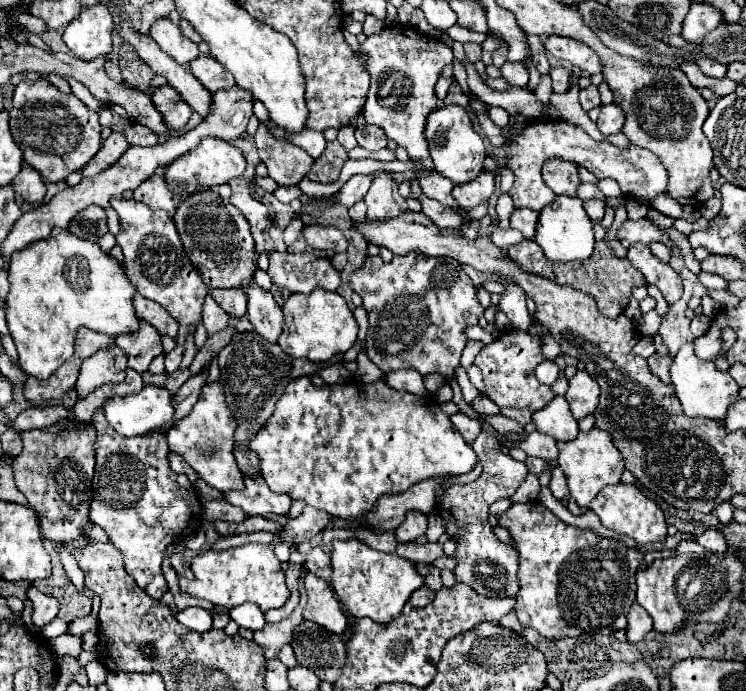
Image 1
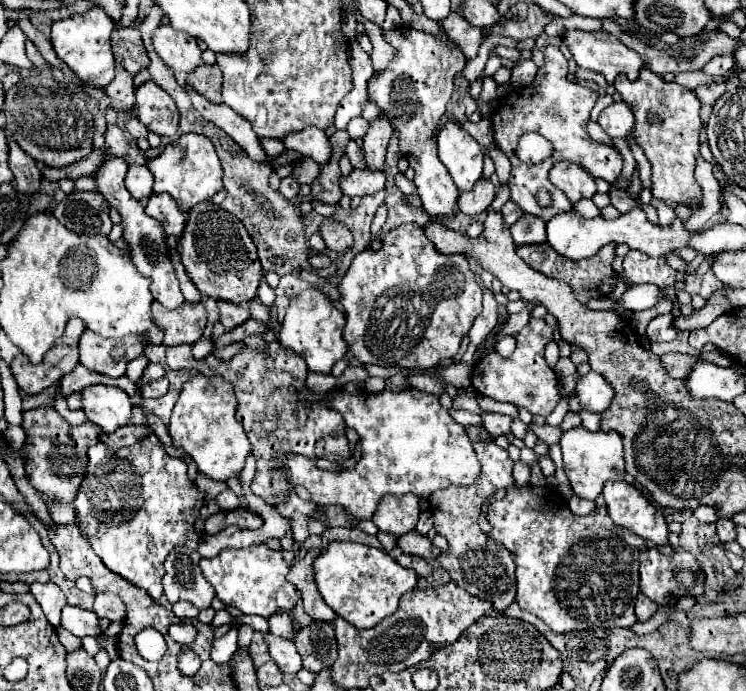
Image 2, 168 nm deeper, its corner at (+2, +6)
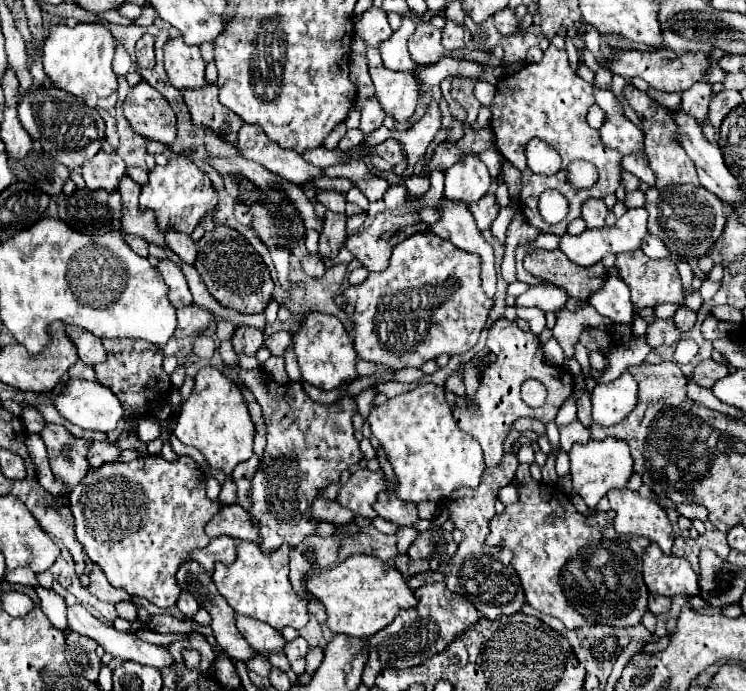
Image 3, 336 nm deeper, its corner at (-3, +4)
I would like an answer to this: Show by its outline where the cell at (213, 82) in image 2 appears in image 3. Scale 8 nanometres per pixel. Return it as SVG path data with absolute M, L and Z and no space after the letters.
M206 84L198 90L182 90L182 98L190 110L192 124L208 126L228 144L238 142L238 130L244 122L238 114L218 102L218 88L214 84Z

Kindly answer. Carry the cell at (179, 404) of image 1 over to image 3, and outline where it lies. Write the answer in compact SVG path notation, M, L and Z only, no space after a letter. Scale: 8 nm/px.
M92 442L90 452L88 452L90 468L100 468L106 462L114 462L118 456L120 456L120 448L116 444L110 444L110 442Z

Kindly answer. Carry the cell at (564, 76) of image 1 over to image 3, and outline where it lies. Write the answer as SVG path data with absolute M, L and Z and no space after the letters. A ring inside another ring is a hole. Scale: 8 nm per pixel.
M550 46L550 48L544 52L544 56L542 56L540 62L536 62L536 64L526 64L526 66L520 68L518 72L506 74L504 80L500 80L500 82L496 84L496 96L494 96L492 104L490 104L490 110L492 110L490 126L492 126L494 138L496 138L496 148L502 152L502 156L504 156L514 168L518 168L518 170L522 172L522 148L526 148L526 144L528 144L532 138L540 138L540 140L548 142L548 144L560 154L560 158L562 158L562 168L560 168L560 172L556 172L554 176L532 174L532 170L524 170L524 172L522 172L520 208L522 208L522 212L524 212L528 224L530 224L530 226L536 226L536 228L542 230L542 232L550 232L550 234L562 236L562 234L566 232L566 226L568 226L572 220L576 220L576 218L582 216L580 208L582 208L582 204L584 204L588 198L600 198L600 200L602 200L606 194L614 194L616 186L620 184L620 174L622 174L622 170L620 170L620 166L618 166L618 162L620 162L620 158L622 158L620 152L616 152L616 150L612 150L612 148L606 148L606 146L602 144L602 140L600 140L600 132L598 132L598 130L592 130L592 128L588 126L588 122L586 122L586 112L588 112L588 108L590 108L592 104L594 104L592 84L584 82L584 80L570 68L566 52L564 52L564 50L558 50L558 48L554 48L554 46ZM546 66L556 66L556 68L546 74ZM546 130L548 130L548 132L546 132ZM580 158L592 162L592 164L598 168L600 180L598 180L596 186L592 186L590 190L580 190L580 192L576 192L576 190L570 190L570 184L566 182L566 166L568 166L572 160L580 160ZM546 188L558 190L558 192L568 200L568 206L570 206L568 216L566 216L562 222L554 224L554 226L548 224L548 222L544 222L544 218L542 218L540 212L538 212L538 198L540 198L540 194L542 194Z

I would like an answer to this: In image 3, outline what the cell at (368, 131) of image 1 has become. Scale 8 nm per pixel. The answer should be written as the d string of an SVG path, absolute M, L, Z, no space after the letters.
M368 98L368 100L356 100L356 106L362 112L362 120L360 120L360 130L364 134L374 132L376 128L382 126L382 120L386 118L386 114L382 112L382 106L378 104L378 98Z

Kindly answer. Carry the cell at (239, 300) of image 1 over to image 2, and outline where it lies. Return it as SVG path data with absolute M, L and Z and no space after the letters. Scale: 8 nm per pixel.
M219 302L219 314L221 314L221 324L225 326L225 330L231 330L239 324L243 324L245 320L249 320L249 308L247 306L233 306L233 302Z

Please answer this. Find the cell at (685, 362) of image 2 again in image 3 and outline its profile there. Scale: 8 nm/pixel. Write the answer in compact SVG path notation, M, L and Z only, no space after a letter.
M706 360L694 368L694 382L700 384L702 388L712 388L716 380L728 376L730 370L714 360Z

